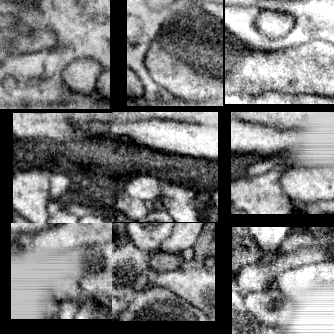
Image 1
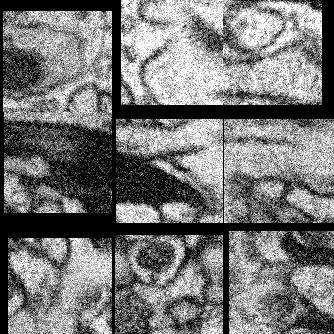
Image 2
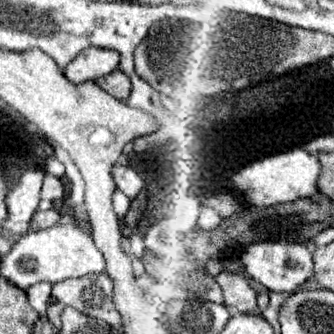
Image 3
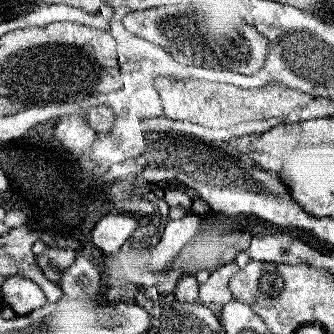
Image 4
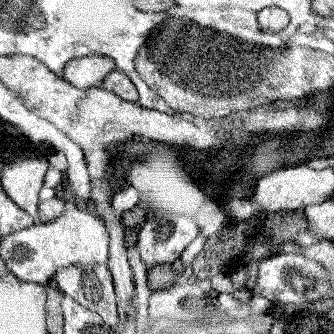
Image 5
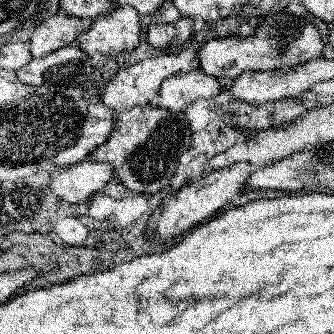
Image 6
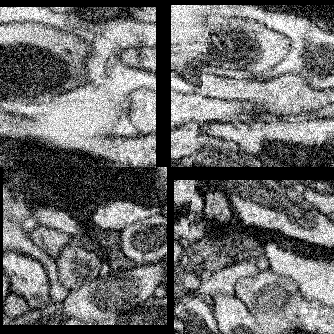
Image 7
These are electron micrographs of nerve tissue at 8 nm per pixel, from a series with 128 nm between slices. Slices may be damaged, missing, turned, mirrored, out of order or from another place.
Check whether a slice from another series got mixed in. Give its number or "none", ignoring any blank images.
6

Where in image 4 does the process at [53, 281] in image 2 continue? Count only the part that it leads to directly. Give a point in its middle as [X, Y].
[24, 295]

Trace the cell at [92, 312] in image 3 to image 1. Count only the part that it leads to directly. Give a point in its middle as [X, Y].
[98, 269]

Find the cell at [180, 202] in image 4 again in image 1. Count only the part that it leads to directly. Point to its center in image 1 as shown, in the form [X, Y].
[146, 188]

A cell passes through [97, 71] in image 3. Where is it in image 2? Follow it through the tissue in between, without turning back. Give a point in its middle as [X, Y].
[85, 105]

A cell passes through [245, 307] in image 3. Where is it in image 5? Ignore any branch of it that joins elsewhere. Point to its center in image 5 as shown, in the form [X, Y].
[238, 311]

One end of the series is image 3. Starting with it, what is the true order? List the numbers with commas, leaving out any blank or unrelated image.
3, 5, 1, 2, 7, 4

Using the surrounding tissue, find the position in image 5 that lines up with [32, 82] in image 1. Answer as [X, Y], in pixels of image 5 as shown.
[29, 85]

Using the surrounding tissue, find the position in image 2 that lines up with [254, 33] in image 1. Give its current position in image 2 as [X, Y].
[245, 26]

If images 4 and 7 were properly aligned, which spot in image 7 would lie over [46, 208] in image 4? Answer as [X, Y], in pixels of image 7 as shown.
[41, 188]

